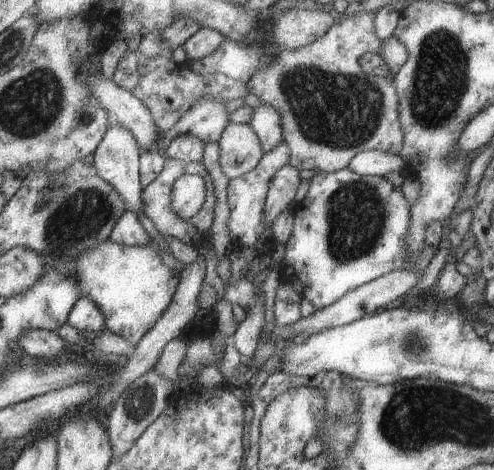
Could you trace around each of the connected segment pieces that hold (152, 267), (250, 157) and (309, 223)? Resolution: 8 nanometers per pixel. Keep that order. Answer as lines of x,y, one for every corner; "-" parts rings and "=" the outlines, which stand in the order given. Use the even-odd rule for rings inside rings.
111,238
98,243
93,250
77,258
77,280
80,281
82,296
93,300
102,311
107,328
137,345
161,317
166,307
176,294
180,273
164,264
161,254
155,249
154,243
145,245
125,245
114,242
=
230,122
217,143
221,148
219,163
229,179
254,170
265,153
250,123
=
347,166
326,172
315,170
309,180
309,190
294,210
293,230
285,243
285,257
279,271
283,280
308,299
317,309
327,307
341,299
348,291
354,290
375,278
395,270
424,272
430,260
438,252
443,223
431,222
426,233
419,239
417,253
412,255
408,246
407,232
411,227
411,206
402,189
395,187
383,176
359,175

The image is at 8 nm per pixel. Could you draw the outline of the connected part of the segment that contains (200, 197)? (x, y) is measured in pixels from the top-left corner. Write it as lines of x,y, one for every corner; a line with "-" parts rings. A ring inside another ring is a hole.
180,175
172,185
172,212
189,221
200,212
206,196
205,180
200,175

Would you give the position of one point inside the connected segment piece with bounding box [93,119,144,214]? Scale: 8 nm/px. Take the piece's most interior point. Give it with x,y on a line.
117,159

